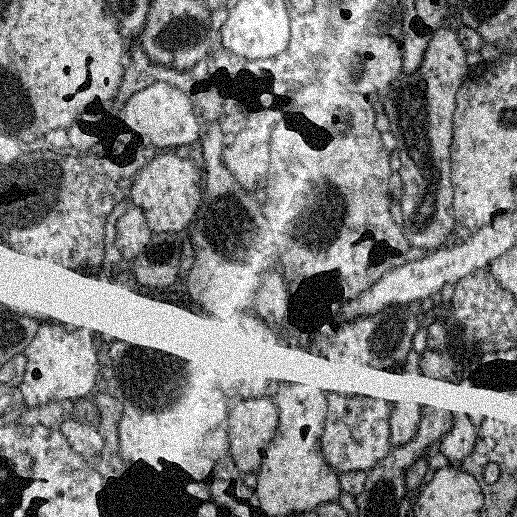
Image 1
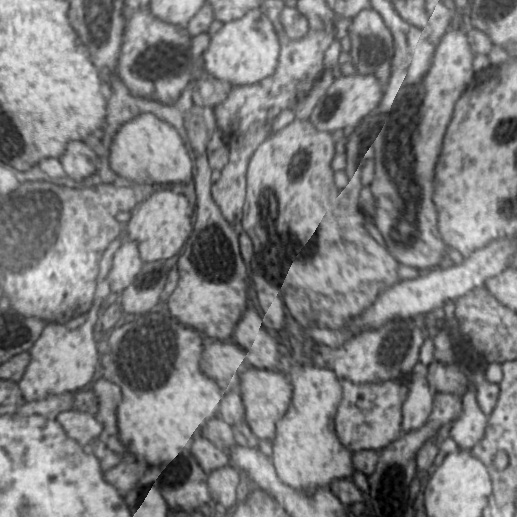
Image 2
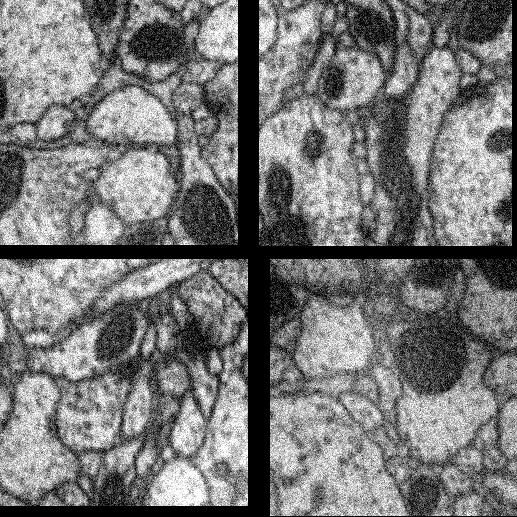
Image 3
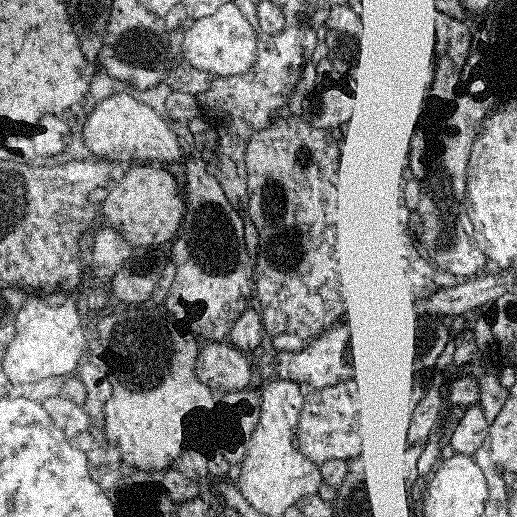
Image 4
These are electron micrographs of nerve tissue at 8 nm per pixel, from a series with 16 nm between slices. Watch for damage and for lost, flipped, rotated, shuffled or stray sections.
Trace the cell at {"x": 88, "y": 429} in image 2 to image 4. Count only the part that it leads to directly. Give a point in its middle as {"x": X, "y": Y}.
{"x": 65, "y": 415}

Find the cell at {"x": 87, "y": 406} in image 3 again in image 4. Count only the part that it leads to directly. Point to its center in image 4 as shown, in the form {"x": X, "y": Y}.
{"x": 333, "y": 425}

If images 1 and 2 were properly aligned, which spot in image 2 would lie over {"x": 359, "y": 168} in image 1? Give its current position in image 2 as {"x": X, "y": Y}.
{"x": 313, "y": 213}

